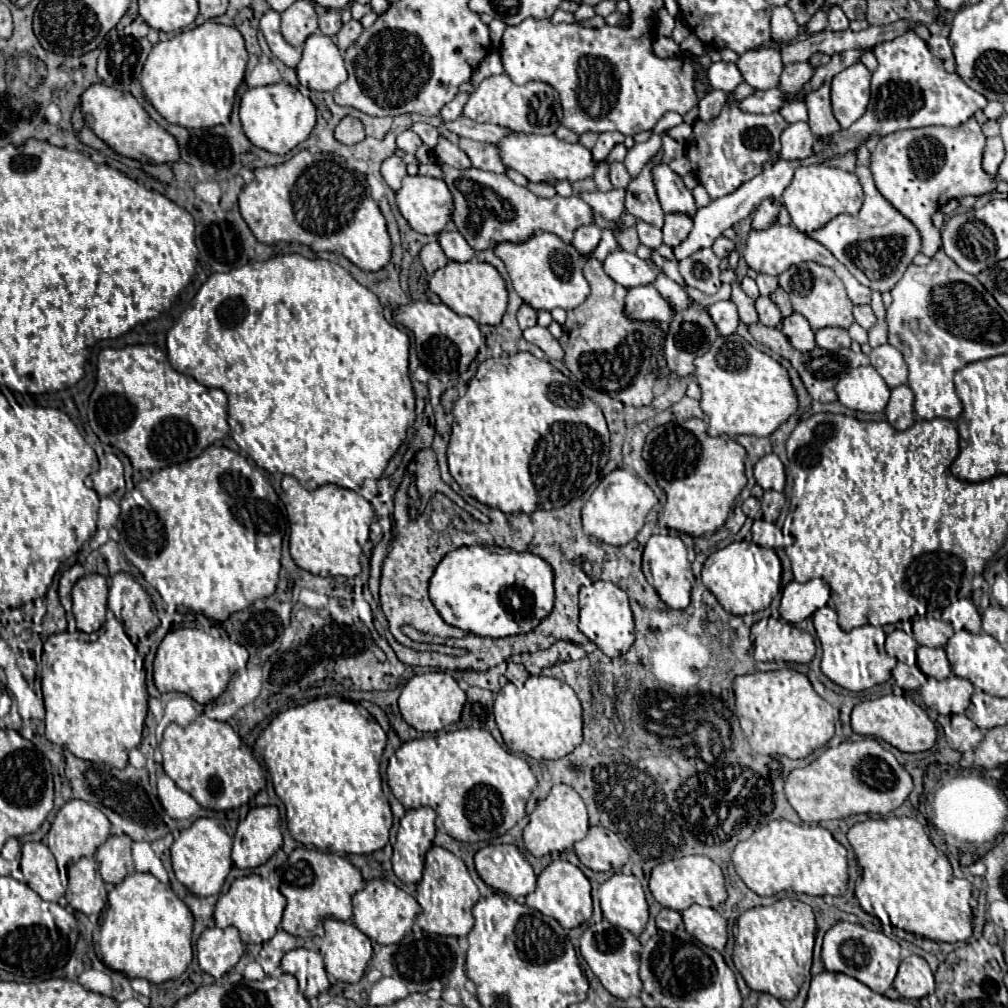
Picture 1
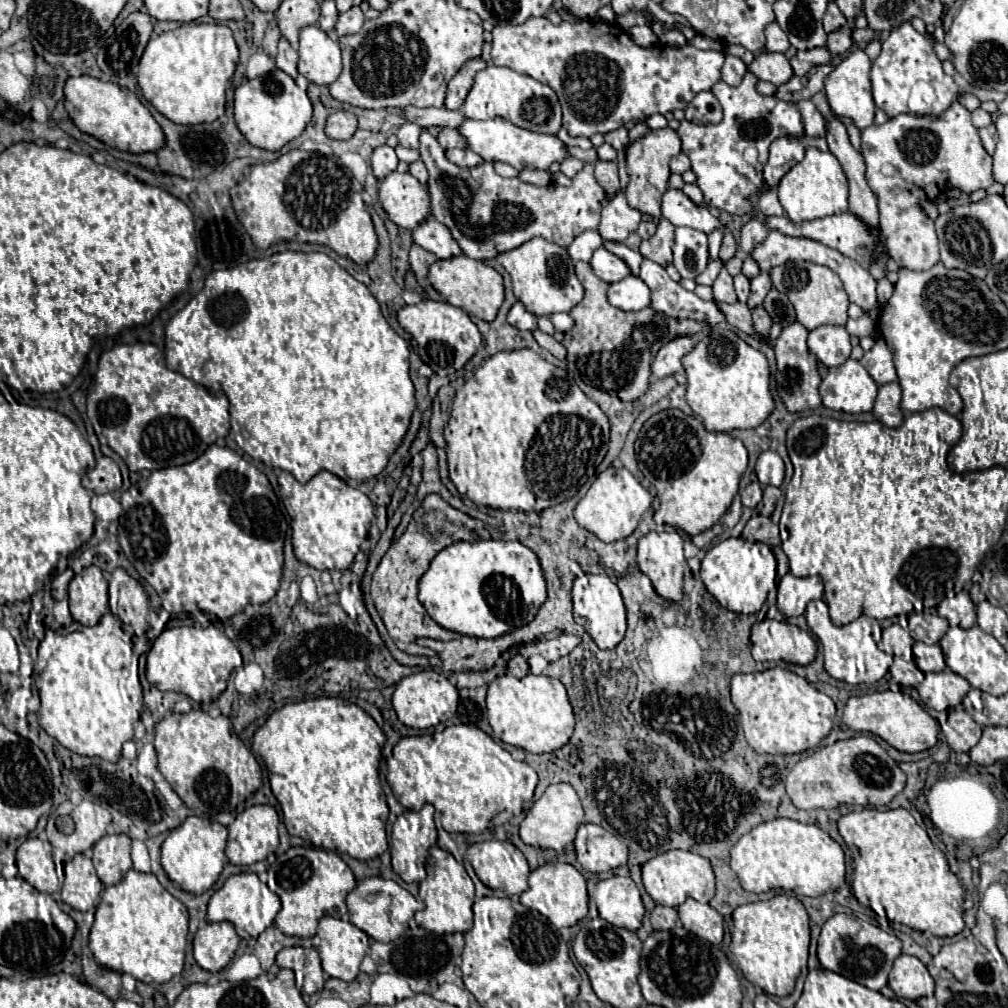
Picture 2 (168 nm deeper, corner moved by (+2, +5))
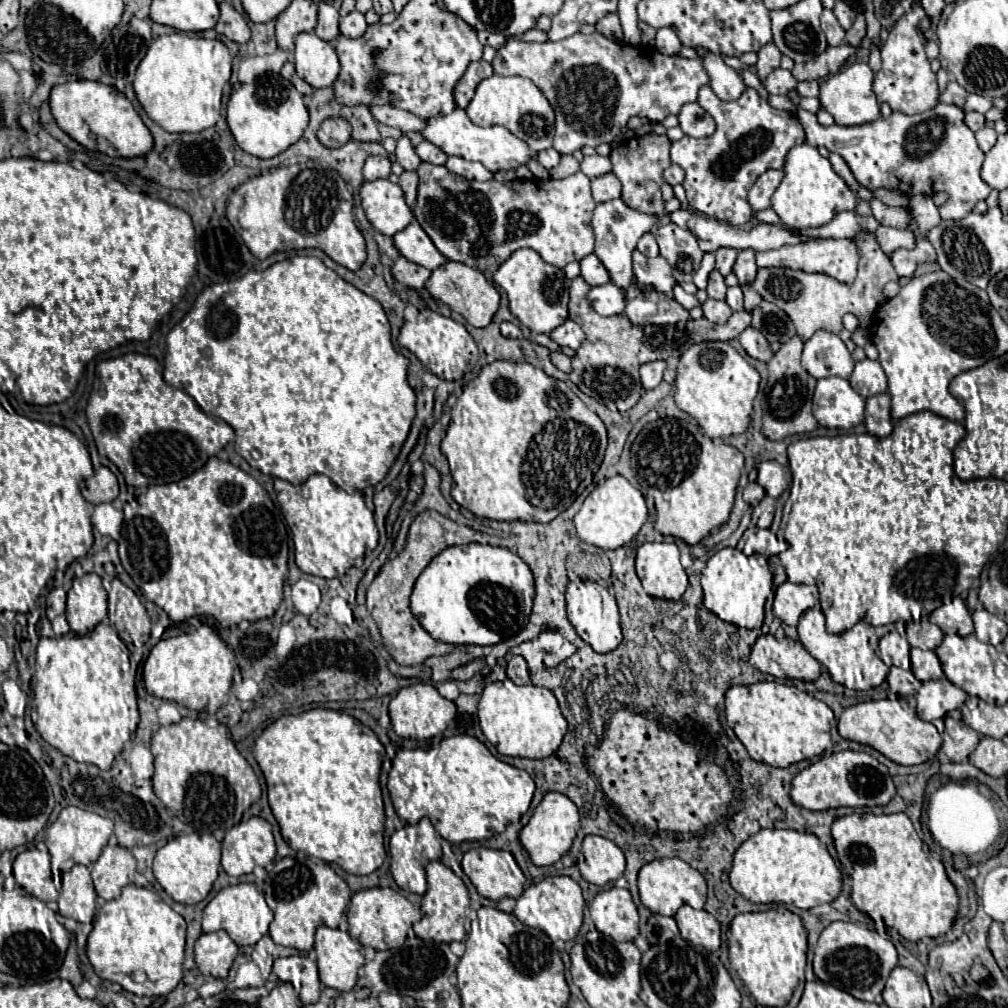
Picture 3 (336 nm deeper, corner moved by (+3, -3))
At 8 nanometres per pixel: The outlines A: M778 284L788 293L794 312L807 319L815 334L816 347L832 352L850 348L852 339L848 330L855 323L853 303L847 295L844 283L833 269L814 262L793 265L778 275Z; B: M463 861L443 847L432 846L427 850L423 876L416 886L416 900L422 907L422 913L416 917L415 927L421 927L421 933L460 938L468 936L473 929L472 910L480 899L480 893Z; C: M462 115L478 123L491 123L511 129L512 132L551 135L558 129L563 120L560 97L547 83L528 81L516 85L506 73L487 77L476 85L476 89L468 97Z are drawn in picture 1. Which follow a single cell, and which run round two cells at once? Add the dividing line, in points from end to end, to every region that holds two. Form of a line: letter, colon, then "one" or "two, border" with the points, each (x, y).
A: two, border (847, 330), (839, 326), (824, 326), (814, 332)
B: one
C: one

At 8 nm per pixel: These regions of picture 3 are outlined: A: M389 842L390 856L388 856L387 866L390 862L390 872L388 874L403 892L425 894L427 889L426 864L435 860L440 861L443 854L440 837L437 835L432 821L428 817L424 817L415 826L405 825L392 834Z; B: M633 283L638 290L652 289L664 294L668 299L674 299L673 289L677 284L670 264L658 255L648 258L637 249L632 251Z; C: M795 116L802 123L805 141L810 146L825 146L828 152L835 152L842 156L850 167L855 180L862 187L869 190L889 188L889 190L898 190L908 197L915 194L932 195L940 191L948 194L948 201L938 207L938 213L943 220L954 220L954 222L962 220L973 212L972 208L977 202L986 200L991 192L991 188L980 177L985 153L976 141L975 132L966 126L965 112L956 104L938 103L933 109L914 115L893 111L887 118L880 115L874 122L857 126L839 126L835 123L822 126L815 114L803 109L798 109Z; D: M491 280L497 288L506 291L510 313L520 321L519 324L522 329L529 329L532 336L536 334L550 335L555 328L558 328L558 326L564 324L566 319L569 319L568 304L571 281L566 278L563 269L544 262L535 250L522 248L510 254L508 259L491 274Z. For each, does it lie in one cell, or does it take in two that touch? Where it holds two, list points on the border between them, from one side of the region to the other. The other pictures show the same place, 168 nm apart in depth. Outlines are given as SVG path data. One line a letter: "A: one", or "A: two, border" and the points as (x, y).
A: one
B: one
C: one
D: one

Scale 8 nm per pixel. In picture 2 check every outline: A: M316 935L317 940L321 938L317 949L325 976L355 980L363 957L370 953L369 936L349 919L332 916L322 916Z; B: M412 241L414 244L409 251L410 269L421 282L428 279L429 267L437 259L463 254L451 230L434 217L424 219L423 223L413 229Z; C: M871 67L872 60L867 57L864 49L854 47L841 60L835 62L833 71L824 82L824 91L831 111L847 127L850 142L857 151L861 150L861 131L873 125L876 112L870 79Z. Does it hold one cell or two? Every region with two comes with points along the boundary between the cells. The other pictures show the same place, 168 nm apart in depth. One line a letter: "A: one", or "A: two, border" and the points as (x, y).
A: one
B: two, border (414, 244), (428, 249), (438, 258)
C: two, border (838, 117), (847, 117), (860, 131)

